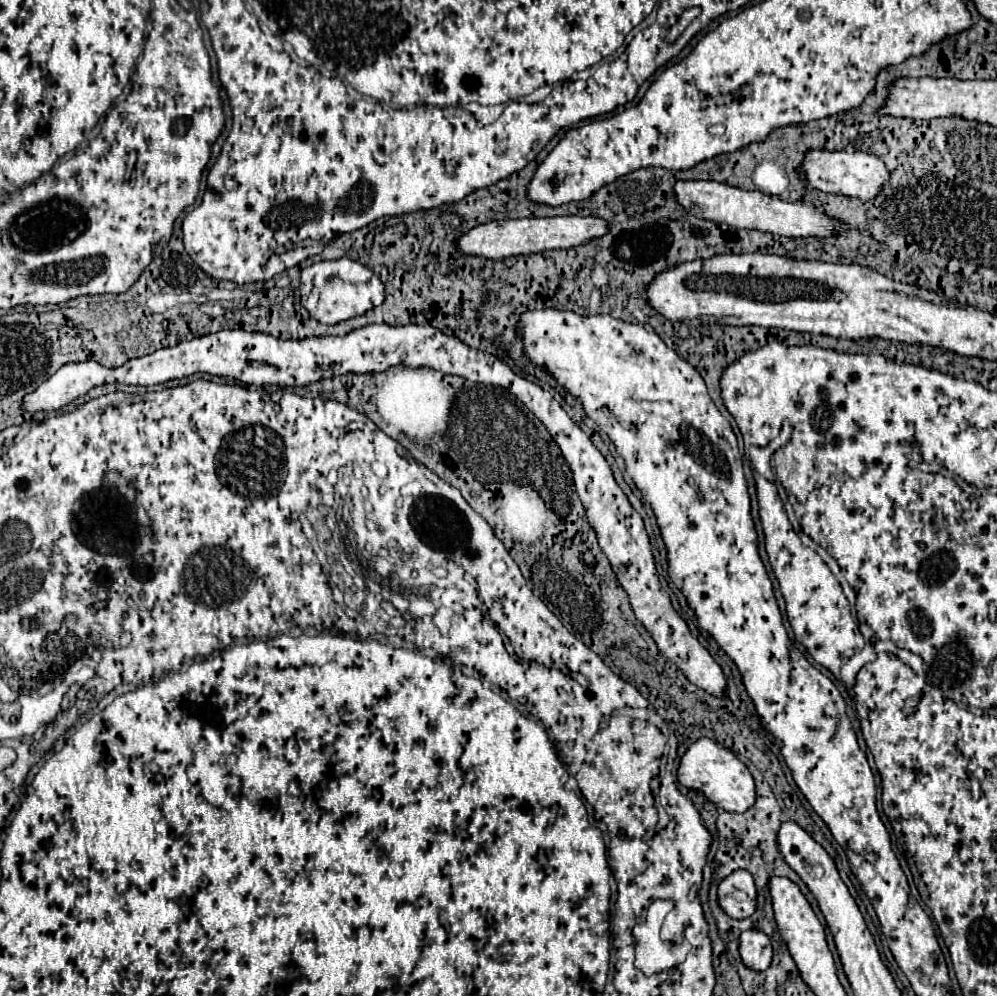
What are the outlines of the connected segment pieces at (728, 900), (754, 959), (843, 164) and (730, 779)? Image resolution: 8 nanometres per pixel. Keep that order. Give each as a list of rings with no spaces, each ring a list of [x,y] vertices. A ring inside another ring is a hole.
[[[733,871],[717,889],[721,909],[733,919],[747,919],[757,909],[757,887],[749,871]]]
[[[757,929],[743,931],[739,937],[739,953],[749,969],[765,971],[765,967],[773,961],[773,945],[769,935]]]
[[[809,151],[805,155],[805,161],[801,165],[801,173],[807,179],[807,185],[811,189],[833,193],[833,195],[845,195],[845,197],[857,197],[867,199],[867,195],[879,195],[885,185],[889,183],[889,169],[885,163],[869,153],[863,151]]]
[[[703,737],[687,749],[687,753],[681,757],[677,777],[681,785],[689,789],[699,789],[711,803],[715,803],[725,811],[743,813],[755,803],[755,781],[749,769],[733,751],[721,747],[713,739]]]

